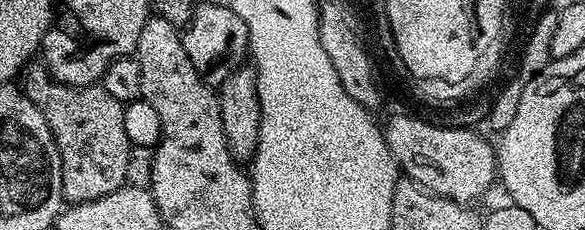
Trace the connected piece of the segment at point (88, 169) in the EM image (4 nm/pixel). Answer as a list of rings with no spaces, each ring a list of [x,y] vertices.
[[[35,60],[22,71],[21,89],[45,116],[49,132],[63,161],[63,196],[68,203],[91,202],[113,192],[128,181],[127,165],[133,147],[125,136],[124,103],[118,102],[102,84],[67,86],[51,77],[42,61]]]

